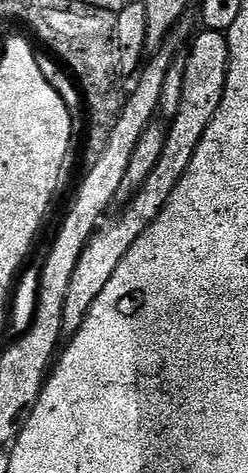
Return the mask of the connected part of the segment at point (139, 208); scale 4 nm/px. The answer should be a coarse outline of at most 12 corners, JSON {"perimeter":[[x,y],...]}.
{"perimeter":[[225,32],[185,50],[184,87],[159,162],[84,247],[67,319],[103,300],[112,274],[164,211],[224,99]]}

